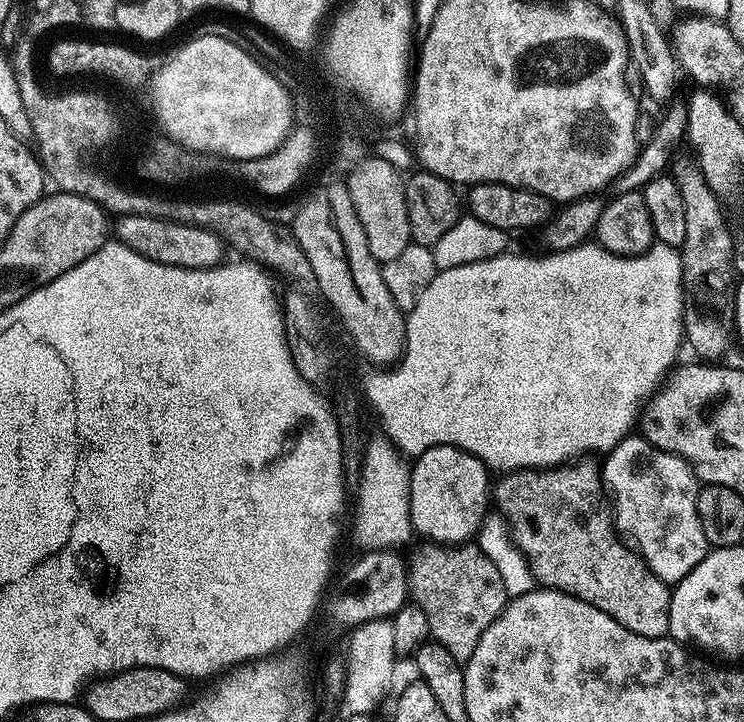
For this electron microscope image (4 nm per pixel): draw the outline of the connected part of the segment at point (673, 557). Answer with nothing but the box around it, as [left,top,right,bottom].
[602,434,710,585]

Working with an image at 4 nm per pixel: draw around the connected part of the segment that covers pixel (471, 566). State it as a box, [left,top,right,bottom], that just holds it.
[406,542,510,662]

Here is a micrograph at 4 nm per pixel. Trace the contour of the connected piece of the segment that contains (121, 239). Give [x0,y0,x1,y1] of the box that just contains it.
[114,216,223,269]

